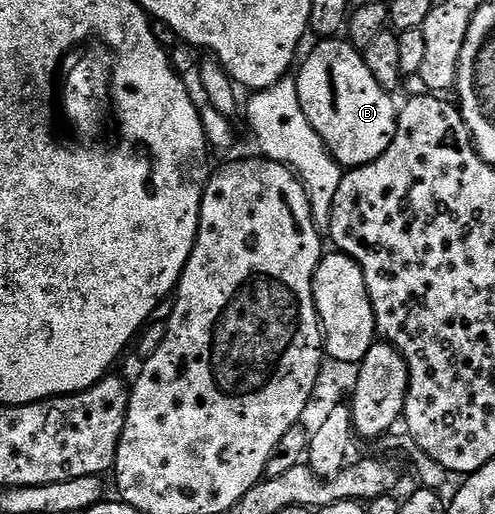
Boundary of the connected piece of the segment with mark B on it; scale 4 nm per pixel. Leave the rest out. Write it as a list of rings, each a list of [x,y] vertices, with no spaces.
[[[338,37],[320,40],[316,45],[318,47],[306,57],[301,72],[295,75],[303,113],[307,113],[307,121],[311,121],[315,133],[323,137],[327,149],[342,168],[366,167],[391,145],[397,132],[398,104],[393,104],[394,96],[383,90],[375,77],[371,77],[371,69],[367,69],[364,54],[352,43]]]

